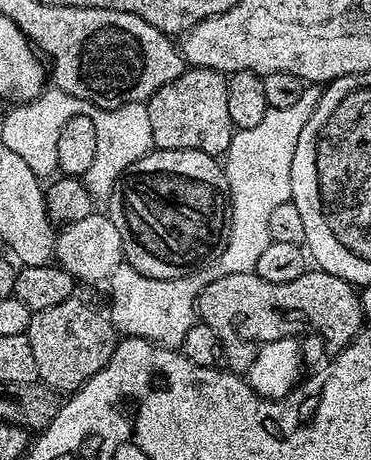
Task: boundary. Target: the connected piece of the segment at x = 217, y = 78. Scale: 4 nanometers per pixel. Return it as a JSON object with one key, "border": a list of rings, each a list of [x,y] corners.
{"border":[[[193,66],[185,69],[178,80],[158,88],[146,103],[153,147],[157,150],[197,150],[213,156],[227,154],[234,133],[230,108],[226,108],[227,87],[227,77],[219,70]]]}

